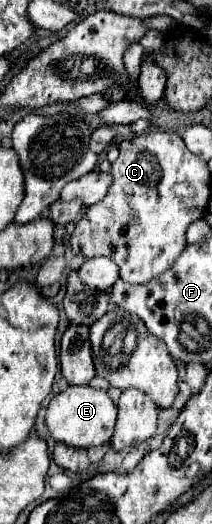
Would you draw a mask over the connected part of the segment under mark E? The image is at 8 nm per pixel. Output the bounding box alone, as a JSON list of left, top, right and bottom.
[46,385,116,447]

